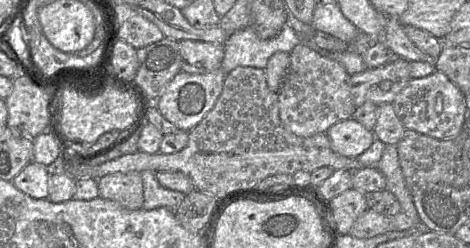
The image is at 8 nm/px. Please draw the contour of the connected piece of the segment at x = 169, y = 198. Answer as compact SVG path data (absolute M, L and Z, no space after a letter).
M143 171L144 202L142 208L151 210L158 207L176 209L184 200L186 194L163 187L156 177L154 171Z

